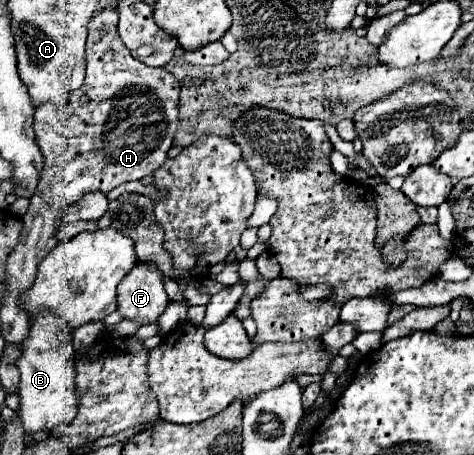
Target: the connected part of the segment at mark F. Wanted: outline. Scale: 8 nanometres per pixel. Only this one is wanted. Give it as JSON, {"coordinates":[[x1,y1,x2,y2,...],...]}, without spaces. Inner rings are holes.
{"coordinates":[[138,261,118,285,118,311,124,319,134,319,142,325,156,321,168,307,164,277,150,261]]}

